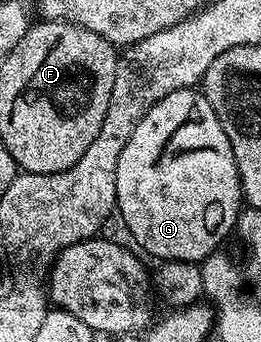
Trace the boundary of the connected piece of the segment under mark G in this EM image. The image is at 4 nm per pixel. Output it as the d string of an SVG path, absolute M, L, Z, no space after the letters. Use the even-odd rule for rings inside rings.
M183 88L166 94L134 126L130 142L126 142L118 157L116 212L136 239L135 247L145 248L160 262L203 262L221 247L220 243L231 232L233 235L237 231L243 204L238 162L234 162L230 138L226 138L226 130L222 130L222 122L218 122L218 114L214 114L203 91Z

